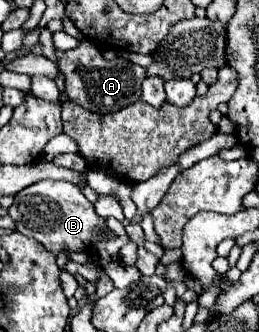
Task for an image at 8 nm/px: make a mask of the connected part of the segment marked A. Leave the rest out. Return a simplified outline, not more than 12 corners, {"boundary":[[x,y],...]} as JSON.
{"boundary":[[91,41],[57,51],[67,97],[115,113],[141,97],[145,69],[105,61]]}

